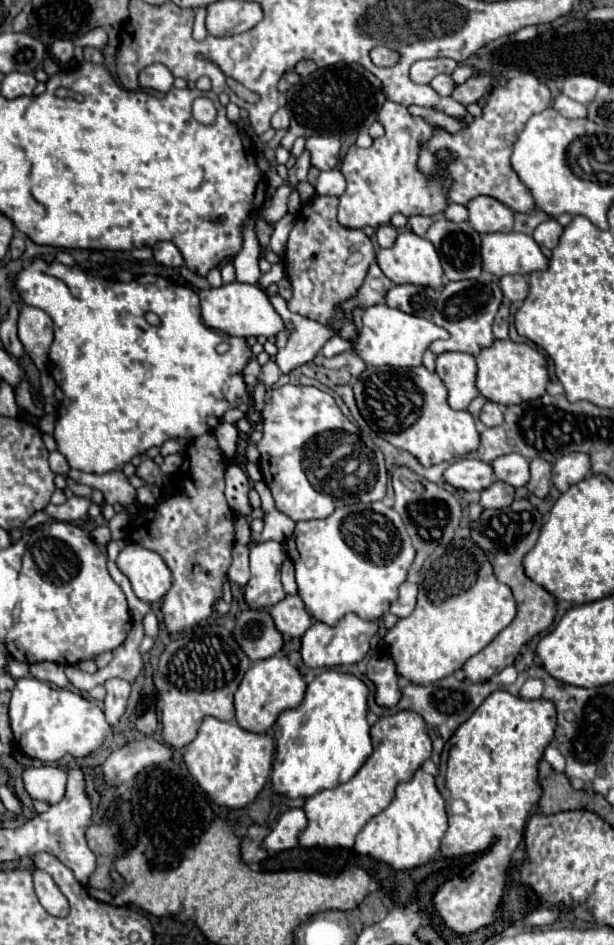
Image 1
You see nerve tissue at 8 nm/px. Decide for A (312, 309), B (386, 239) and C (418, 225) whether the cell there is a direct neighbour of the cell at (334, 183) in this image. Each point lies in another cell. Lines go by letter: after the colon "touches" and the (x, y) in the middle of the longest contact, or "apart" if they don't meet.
A: touches (328, 195)
B: apart
C: apart

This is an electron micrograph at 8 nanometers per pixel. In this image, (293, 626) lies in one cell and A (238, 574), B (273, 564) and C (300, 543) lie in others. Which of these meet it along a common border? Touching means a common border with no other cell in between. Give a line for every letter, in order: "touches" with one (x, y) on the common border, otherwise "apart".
A: apart
B: touches (278, 602)
C: touches (305, 607)

